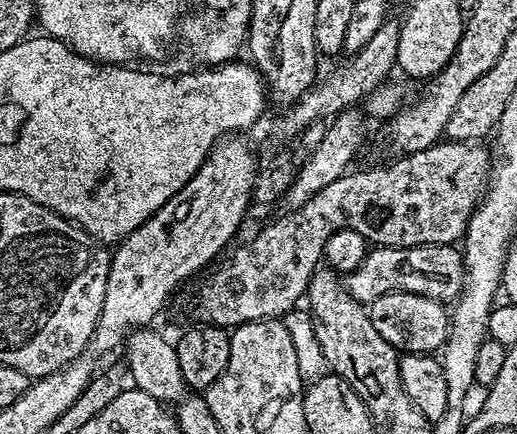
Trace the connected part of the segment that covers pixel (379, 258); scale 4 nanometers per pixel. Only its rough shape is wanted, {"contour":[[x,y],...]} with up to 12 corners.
{"contour":[[374,246],[347,286],[366,305],[387,293],[448,304],[465,284],[456,246]]}

